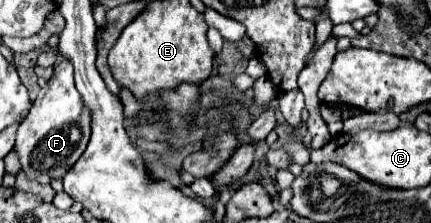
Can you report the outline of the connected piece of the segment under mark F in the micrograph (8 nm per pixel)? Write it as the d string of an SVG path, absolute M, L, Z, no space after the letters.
M62 59L54 67L54 75L44 89L40 89L32 109L18 127L16 147L26 171L32 179L40 183L50 183L52 179L62 179L64 173L80 159L88 141L90 141L90 121L92 111L82 103L80 93L74 85L74 67L68 59Z

